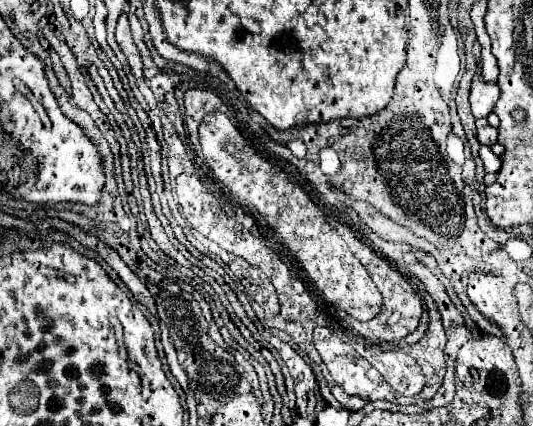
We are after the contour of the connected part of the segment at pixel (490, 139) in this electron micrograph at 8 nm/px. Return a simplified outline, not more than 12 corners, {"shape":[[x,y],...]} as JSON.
{"shape":[[485,118],[477,124],[479,142],[493,146],[497,130]]}

